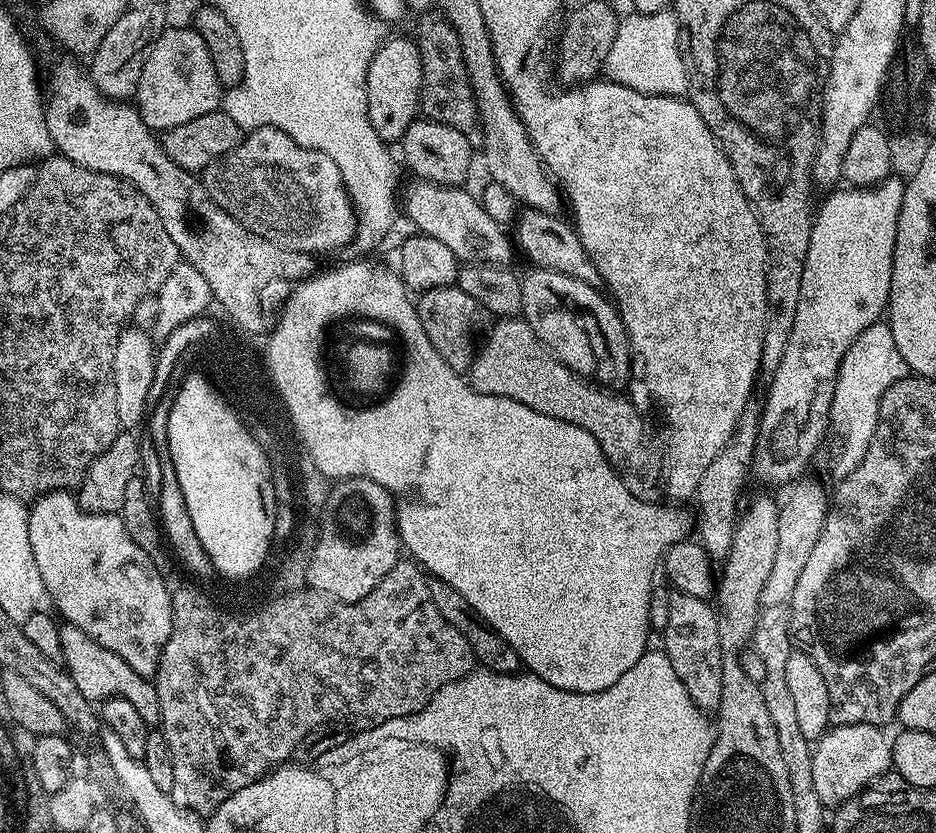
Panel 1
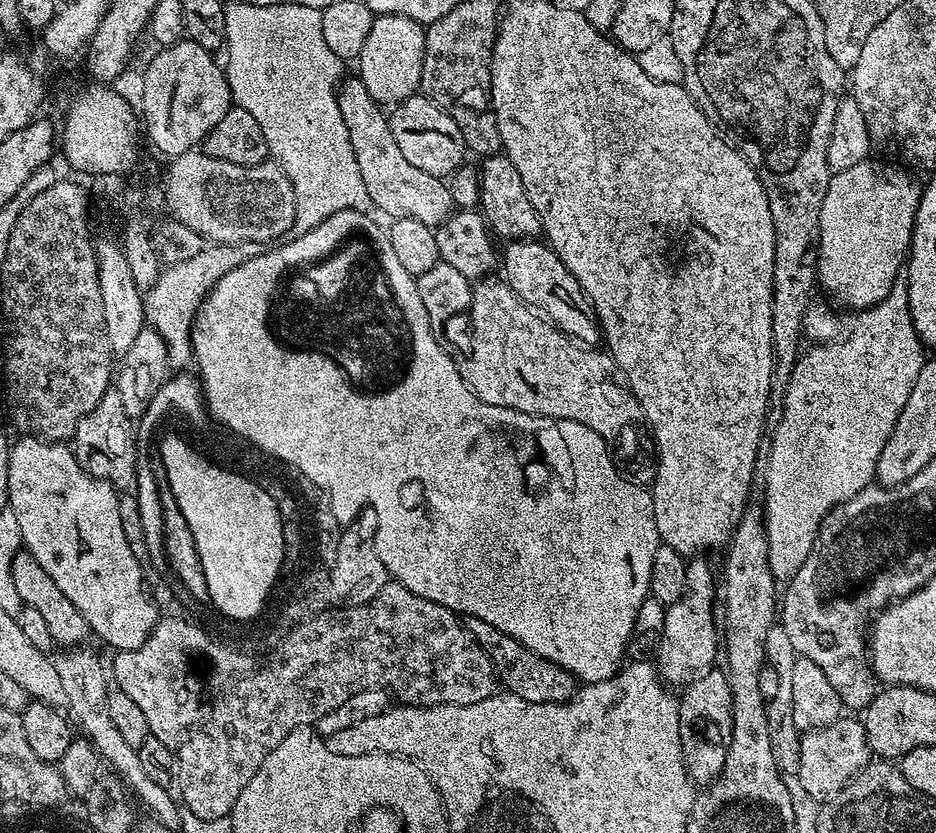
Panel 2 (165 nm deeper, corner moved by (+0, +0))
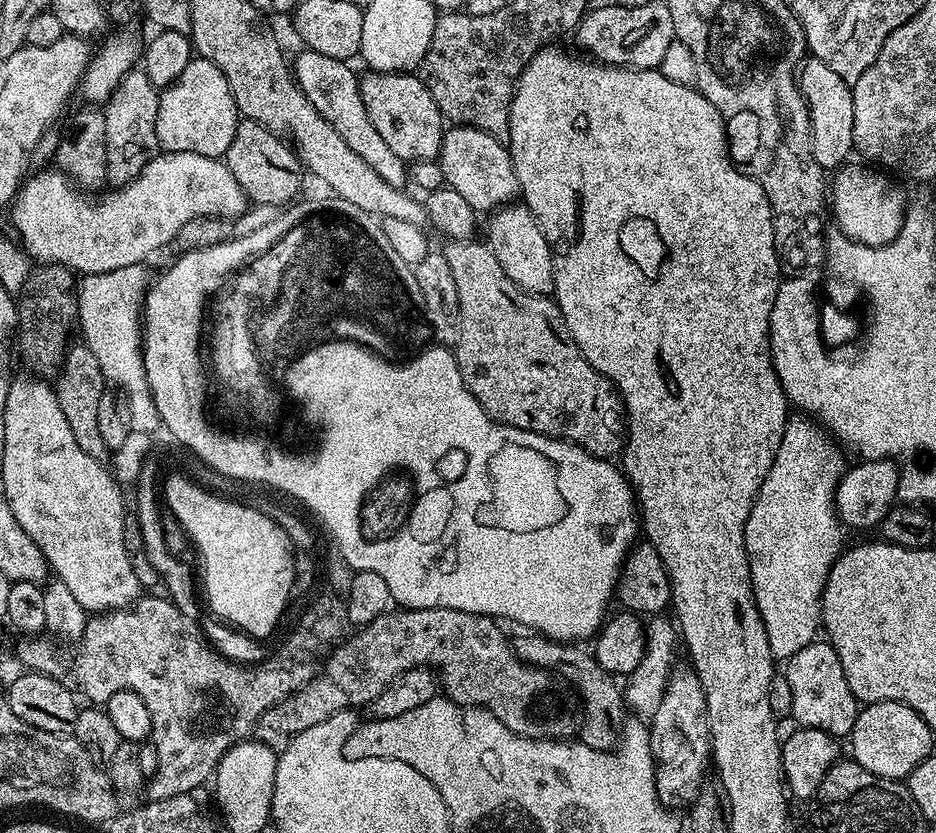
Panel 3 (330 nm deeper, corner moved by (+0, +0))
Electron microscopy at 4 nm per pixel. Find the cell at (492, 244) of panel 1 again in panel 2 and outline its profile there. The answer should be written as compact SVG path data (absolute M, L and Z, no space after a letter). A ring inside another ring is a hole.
M359 75L350 76L341 79L336 89L338 110L342 110L350 144L354 146L354 154L358 158L358 172L362 174L362 182L366 182L371 207L381 208L388 218L414 218L423 224L440 224L453 207L447 183L439 176L426 174L426 170L418 170L418 166L413 166L403 156L392 133L389 113L377 100L370 98L370 90L366 90Z

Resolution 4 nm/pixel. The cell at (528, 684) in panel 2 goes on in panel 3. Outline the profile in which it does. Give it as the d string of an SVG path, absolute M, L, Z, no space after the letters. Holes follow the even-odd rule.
M520 634L524 636L512 636L510 643L512 653L515 654L523 664L529 664L535 668L541 668L552 673L561 681L570 683L576 687L580 700L584 703L584 725L579 725L578 736L585 744L600 752L615 749L618 737L626 723L626 701L617 677L611 676L595 658L591 651L588 652L576 642L565 642L562 640L551 640L549 636L539 634Z

